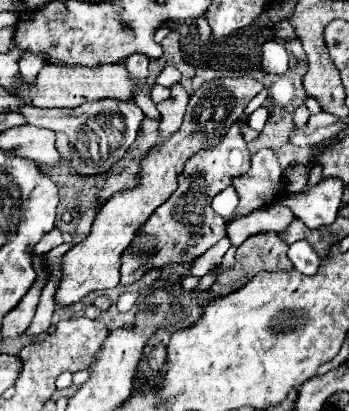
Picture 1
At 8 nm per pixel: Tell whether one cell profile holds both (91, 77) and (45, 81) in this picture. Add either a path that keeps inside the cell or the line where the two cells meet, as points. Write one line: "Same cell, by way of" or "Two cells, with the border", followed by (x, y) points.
Same cell, by way of (68, 82)

